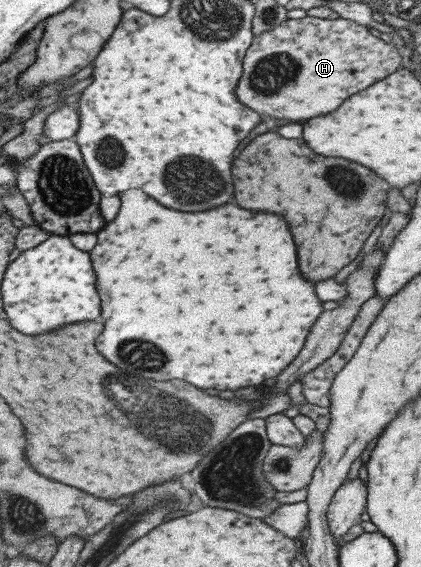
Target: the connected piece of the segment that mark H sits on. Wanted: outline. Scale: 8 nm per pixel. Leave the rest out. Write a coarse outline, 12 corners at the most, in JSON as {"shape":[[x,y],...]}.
{"shape":[[338,18],[253,36],[234,96],[308,120],[400,66]]}

